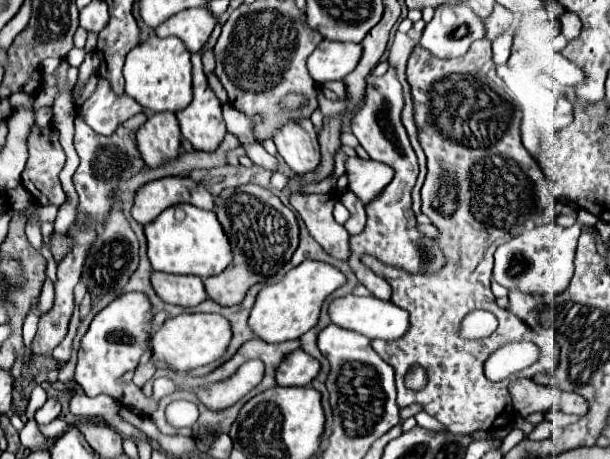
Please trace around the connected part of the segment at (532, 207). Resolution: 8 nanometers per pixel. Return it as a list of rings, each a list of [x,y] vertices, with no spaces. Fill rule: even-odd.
[[[476,40],[468,54],[456,60],[440,60],[424,48],[416,48],[408,60],[408,82],[416,102],[416,122],[424,130],[424,152],[428,158],[428,174],[422,186],[422,212],[440,230],[436,242],[444,250],[448,264],[438,274],[410,276],[398,268],[384,266],[372,256],[364,256],[362,262],[382,276],[392,286],[392,302],[410,314],[410,330],[398,340],[372,340],[372,348],[396,370],[398,408],[420,404],[424,412],[442,422],[452,434],[472,434],[476,430],[496,430],[508,426],[514,412],[508,394],[508,382],[516,378],[530,378],[545,386],[556,385],[556,366],[560,362],[560,349],[556,342],[556,329],[534,330],[508,310],[498,308],[490,290],[492,268],[484,266],[486,248],[496,240],[506,240],[516,228],[522,228],[526,220],[538,214],[536,188],[528,178],[528,150],[516,146],[516,142],[500,142],[500,146],[488,146],[488,150],[468,150],[468,146],[456,146],[448,138],[432,138],[432,122],[428,122],[428,86],[444,74],[472,74],[472,78],[484,78],[492,82],[496,66],[492,62],[492,44],[488,40]],[[474,308],[484,308],[496,314],[498,330],[482,340],[460,338],[460,322]],[[510,342],[530,342],[538,348],[538,360],[506,380],[490,382],[484,376],[486,358],[500,346]],[[412,366],[426,370],[428,382],[422,390],[412,392],[404,386],[404,376]]]

